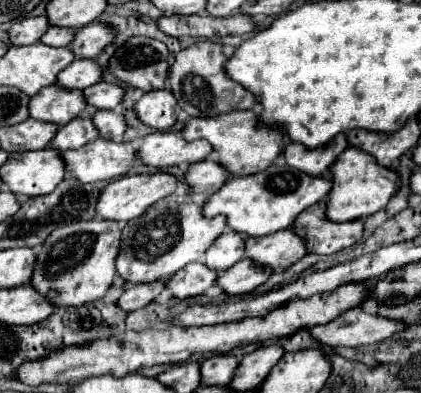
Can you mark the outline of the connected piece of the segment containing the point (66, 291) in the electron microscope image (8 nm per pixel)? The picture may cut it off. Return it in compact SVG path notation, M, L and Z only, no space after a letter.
M98 215L92 221L78 221L52 231L50 239L36 249L38 261L30 285L38 293L48 295L56 307L80 307L104 297L116 277L114 259L118 257L120 235L118 223L98 219Z

